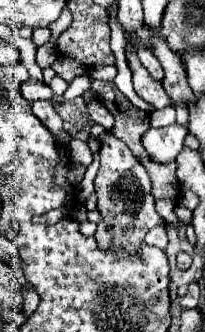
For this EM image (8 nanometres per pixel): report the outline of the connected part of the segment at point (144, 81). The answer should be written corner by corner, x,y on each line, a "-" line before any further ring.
126,52
126,58
128,58
128,66
132,70
132,82
134,82
136,94
142,100
146,100
148,104
152,104
156,110
170,106
172,100
170,100
170,96
166,96
164,86
158,80
154,80
146,72
146,68
142,68
142,62
138,60
138,56
134,52

